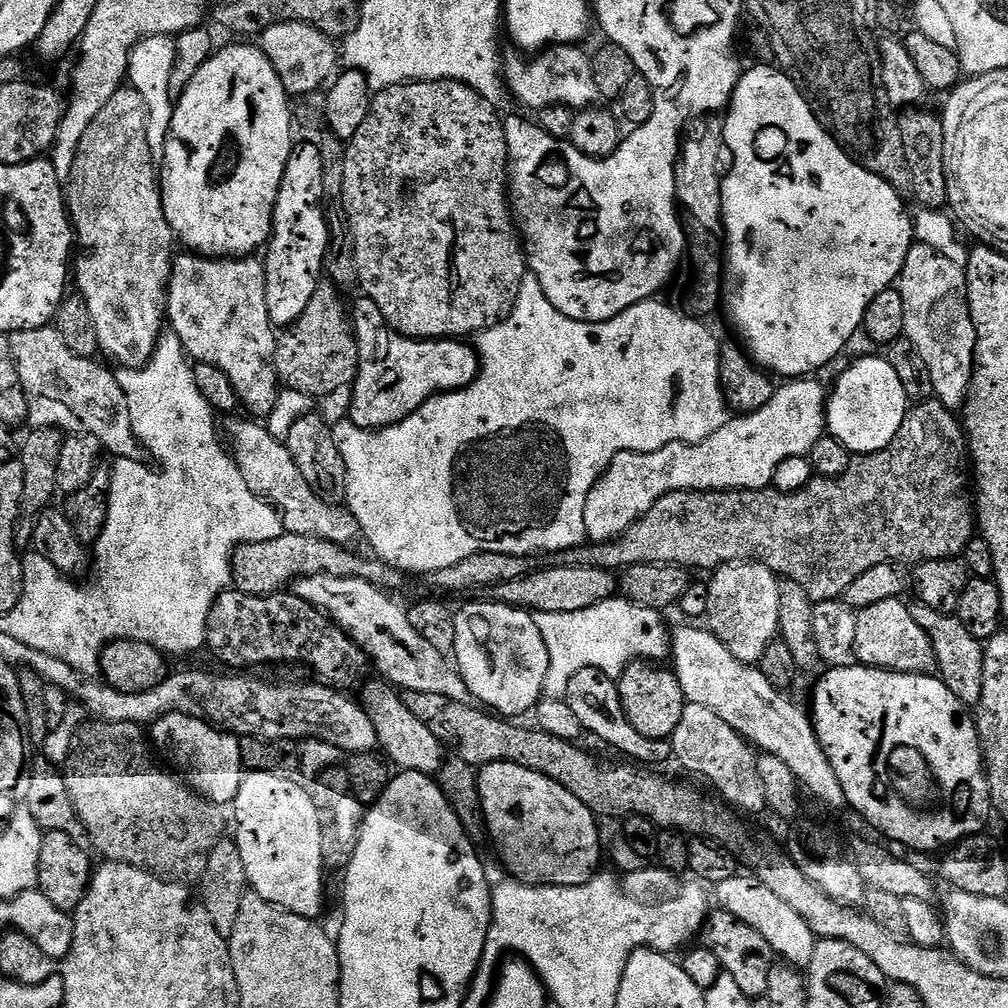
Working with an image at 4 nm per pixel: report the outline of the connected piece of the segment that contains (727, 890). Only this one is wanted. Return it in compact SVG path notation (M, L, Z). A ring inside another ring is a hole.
M734 874L730 878L726 878L726 882L718 882L714 885L714 900L715 903L717 900L720 903L717 905L734 919L740 920L746 926L756 930L771 946L777 957L783 958L793 966L807 965L817 937L812 935L810 926L806 926L802 922L802 918L798 918L798 914L794 914L780 898L774 898L774 894L770 894L770 890L766 890L763 884L755 879L747 880L740 874Z

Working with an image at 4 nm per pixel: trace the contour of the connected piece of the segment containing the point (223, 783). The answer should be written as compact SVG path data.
M171 712L155 721L150 731L150 744L157 753L160 751L162 755L169 756L180 768L192 768L192 773L186 776L186 783L193 792L221 806L235 798L242 775L242 761L239 751L234 750L234 744L231 744L233 741L219 727L199 716Z

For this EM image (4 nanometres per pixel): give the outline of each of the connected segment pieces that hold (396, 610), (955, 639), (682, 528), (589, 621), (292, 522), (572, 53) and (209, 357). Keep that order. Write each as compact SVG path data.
M323 572L299 577L291 585L290 592L301 603L323 612L353 645L356 643L376 663L377 670L385 676L381 677L393 689L440 694L459 704L469 703L468 688L460 673L451 663L444 664L445 657L440 649L430 646L430 642L410 630L407 611L399 608L385 589L375 588L357 576L327 576Z
M919 602L913 603L911 610L914 622L928 636L938 679L951 690L957 703L961 705L969 704L969 706L978 704L980 682L984 675L981 641L975 640L966 630L966 626L962 626L962 622L956 619L955 615L939 612L938 610L930 610L925 604Z
M932 398L929 399L929 404L920 404L917 408L909 407L904 414L904 421L902 426L898 430L898 434L893 438L890 443L886 445L882 450L877 452L869 452L867 454L857 455L855 458L849 459L848 467L840 473L839 476L822 476L819 478L812 478L812 481L809 482L805 488L800 488L797 492L772 492L773 490L761 490L759 492L671 492L666 494L662 498L658 498L655 502L652 503L650 508L646 510L644 516L638 518L632 523L626 531L620 536L616 536L613 540L606 540L603 542L588 542L583 546L577 546L574 548L567 548L564 552L555 553L554 560L556 564L561 564L562 566L576 566L578 568L592 566L594 568L607 568L609 570L623 570L629 568L630 566L638 566L639 564L675 564L678 568L687 568L689 570L695 570L695 568L708 568L707 570L715 570L720 568L723 564L739 564L741 562L747 562L750 564L761 564L766 566L772 571L772 575L779 578L781 581L789 580L792 584L797 584L806 595L809 596L809 601L819 602L821 600L835 600L838 597L841 597L844 593L846 586L850 586L850 582L854 582L854 578L858 578L858 574L866 574L866 570L870 570L870 566L878 566L879 564L894 564L897 566L904 566L904 563L907 560L912 560L913 565L923 564L926 560L951 560L953 558L959 557L961 554L960 551L971 542L972 536L974 540L974 492L970 487L970 468L966 463L966 438L962 433L961 425L958 423L957 417L956 420L951 411L945 408L939 400Z
M620 596L587 607L584 612L535 613L533 620L542 634L548 656L543 695L562 698L570 678L578 670L596 668L609 679L616 680L632 662L664 656L668 650L668 632L664 630L661 616L655 608L630 603Z
M248 420L234 421L228 432L232 435L230 455L252 495L271 504L280 513L285 533L322 538L341 546L351 545L351 540L360 536L354 517L343 507L331 508L326 501L319 500L317 489L302 478L283 443L273 437L263 423Z
M558 44L549 46L539 54L533 55L528 60L512 60L506 64L506 88L516 95L516 100L520 104L525 104L531 110L550 108L553 106L563 106L573 110L583 110L593 107L597 103L598 95L594 84L594 73L591 70L592 57L586 51L583 52L576 44Z
M183 254L171 265L166 285L166 324L180 340L185 353L193 361L217 364L228 379L232 392L253 412L256 418L267 417L275 406L278 381L273 356L277 337L272 336L274 325L268 319L264 297L264 266L256 258L209 258Z

